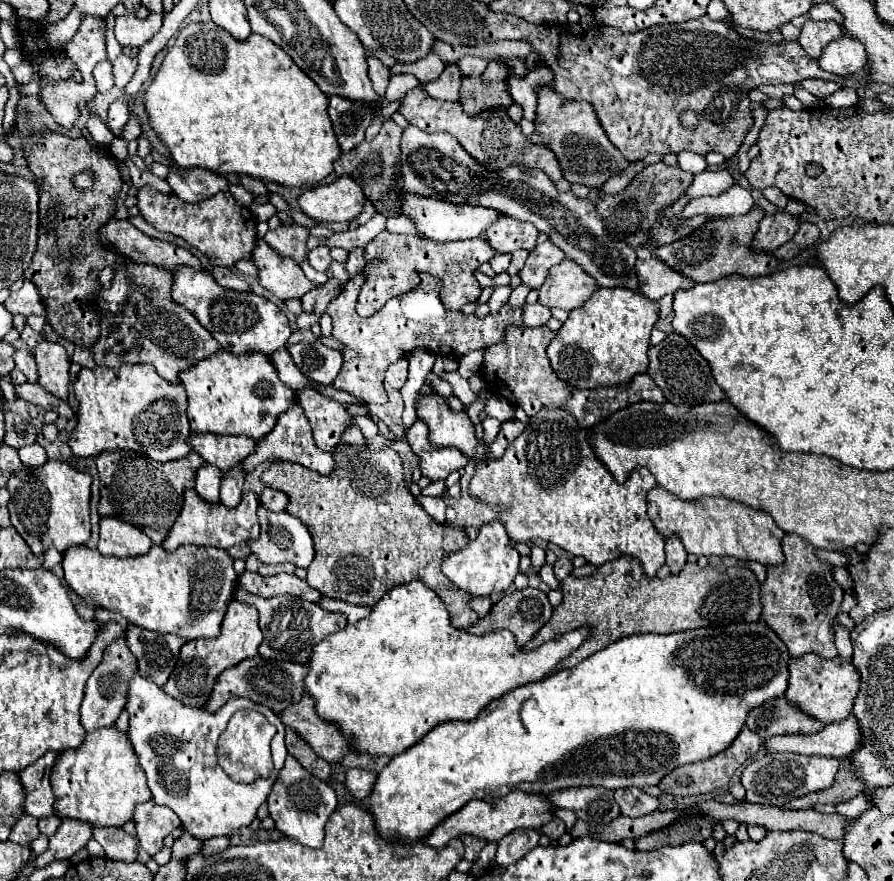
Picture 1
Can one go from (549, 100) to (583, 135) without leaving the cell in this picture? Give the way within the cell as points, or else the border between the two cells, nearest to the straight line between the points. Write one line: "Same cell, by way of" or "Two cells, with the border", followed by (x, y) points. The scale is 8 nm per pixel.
Same cell, by way of (568, 122)

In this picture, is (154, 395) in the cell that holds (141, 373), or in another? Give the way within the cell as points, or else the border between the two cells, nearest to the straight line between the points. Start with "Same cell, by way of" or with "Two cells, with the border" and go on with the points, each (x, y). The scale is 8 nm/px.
Same cell, by way of (143, 384)

